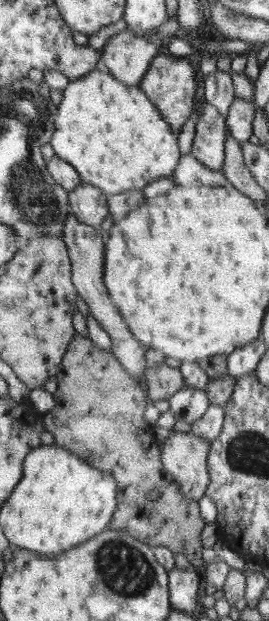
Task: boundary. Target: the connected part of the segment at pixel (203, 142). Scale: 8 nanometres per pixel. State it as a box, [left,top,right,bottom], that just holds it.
[192,104,228,170]

